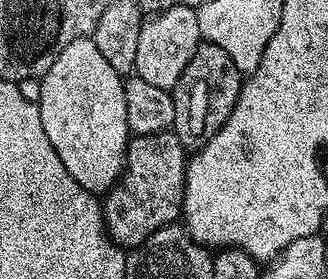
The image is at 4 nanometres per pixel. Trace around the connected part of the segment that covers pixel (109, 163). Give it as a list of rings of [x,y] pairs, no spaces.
[[[92,37],[76,39],[55,57],[51,69],[41,79],[39,102],[47,141],[67,165],[67,173],[84,191],[108,192],[125,169],[125,150],[131,132],[125,100],[125,84],[99,53]]]

